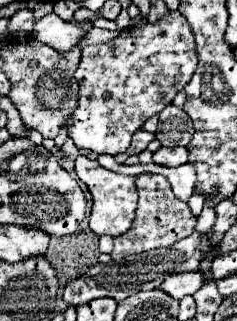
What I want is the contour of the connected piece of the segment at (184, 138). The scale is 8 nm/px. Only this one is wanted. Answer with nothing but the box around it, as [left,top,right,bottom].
[157,104,195,146]

